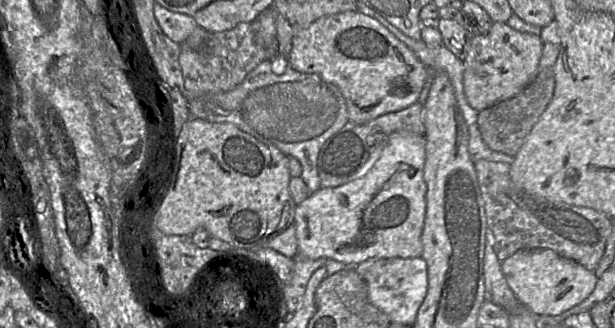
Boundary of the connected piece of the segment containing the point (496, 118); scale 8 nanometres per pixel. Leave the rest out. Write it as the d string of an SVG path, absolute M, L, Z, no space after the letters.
M544 43L539 62L538 73L533 81L518 95L499 102L478 112L477 125L484 143L491 150L514 157L542 113L550 103L554 89L555 78L553 66L559 54L559 46Z

